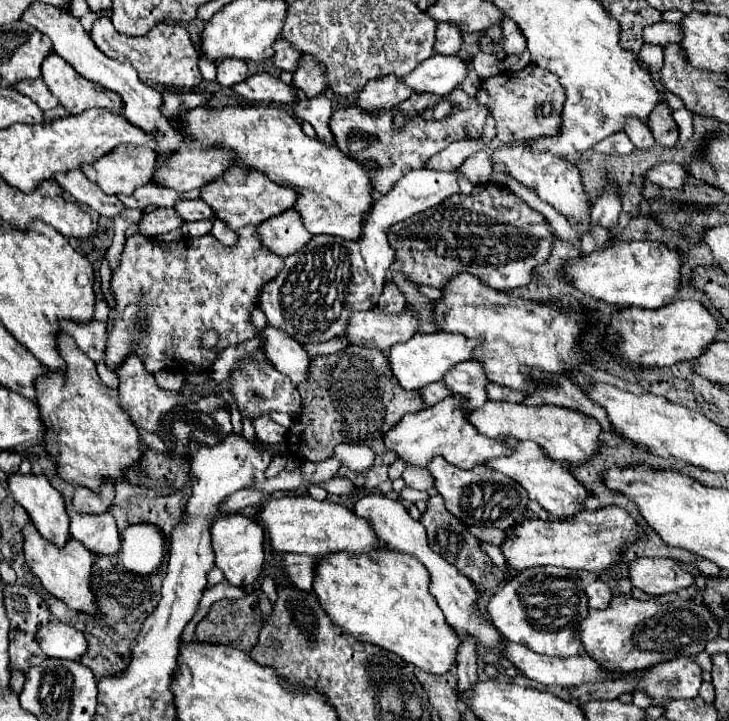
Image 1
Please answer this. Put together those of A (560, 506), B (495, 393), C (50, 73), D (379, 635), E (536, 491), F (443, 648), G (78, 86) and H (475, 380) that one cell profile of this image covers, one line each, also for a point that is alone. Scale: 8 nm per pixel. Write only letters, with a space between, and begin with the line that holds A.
A E
B
C G
D F
H

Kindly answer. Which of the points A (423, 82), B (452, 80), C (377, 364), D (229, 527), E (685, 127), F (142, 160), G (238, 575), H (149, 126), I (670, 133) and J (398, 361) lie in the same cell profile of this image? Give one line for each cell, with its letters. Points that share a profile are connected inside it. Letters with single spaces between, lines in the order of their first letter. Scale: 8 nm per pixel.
A B
C
D G
E
F
H
I
J

